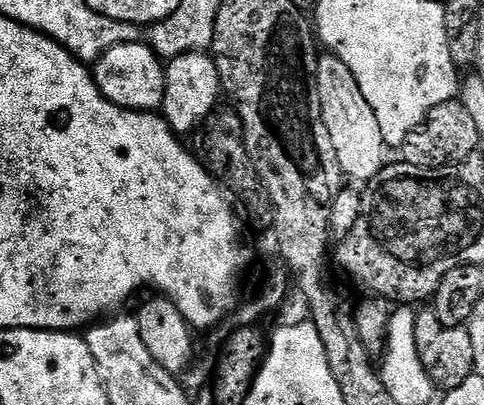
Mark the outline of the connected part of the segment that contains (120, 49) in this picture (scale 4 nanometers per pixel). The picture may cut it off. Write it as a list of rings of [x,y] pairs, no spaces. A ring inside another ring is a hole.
[[[143,41],[118,44],[107,50],[94,63],[94,77],[102,96],[122,108],[156,112],[163,107],[168,79],[166,66],[160,55]]]

